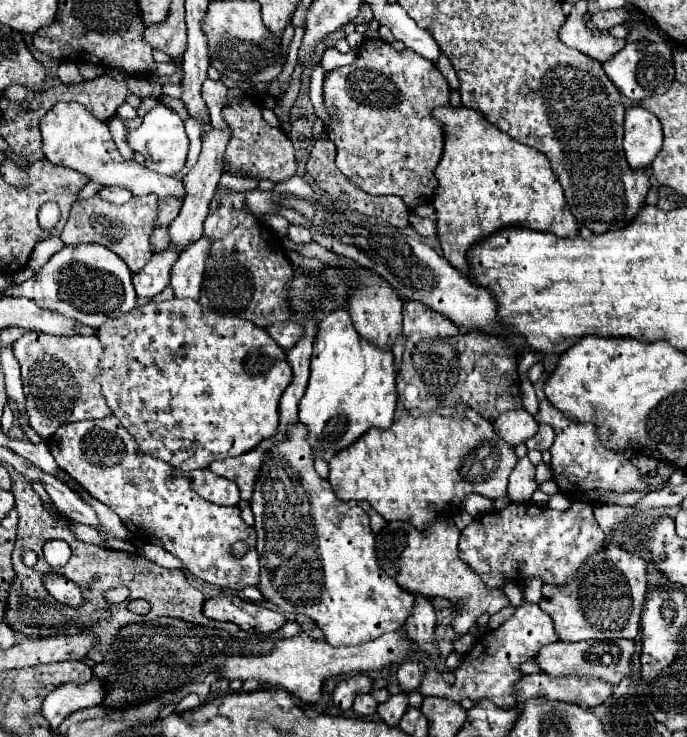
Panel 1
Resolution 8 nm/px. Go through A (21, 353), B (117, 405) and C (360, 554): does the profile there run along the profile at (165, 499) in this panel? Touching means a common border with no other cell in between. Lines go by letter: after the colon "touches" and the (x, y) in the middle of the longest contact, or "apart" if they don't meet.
A: touches (78, 420)
B: touches (137, 443)
C: touches (258, 555)

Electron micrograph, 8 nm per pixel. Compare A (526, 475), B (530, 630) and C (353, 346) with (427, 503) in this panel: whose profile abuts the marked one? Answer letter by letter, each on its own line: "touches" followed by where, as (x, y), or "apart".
A: touches (509, 475)
B: apart
C: touches (361, 436)

